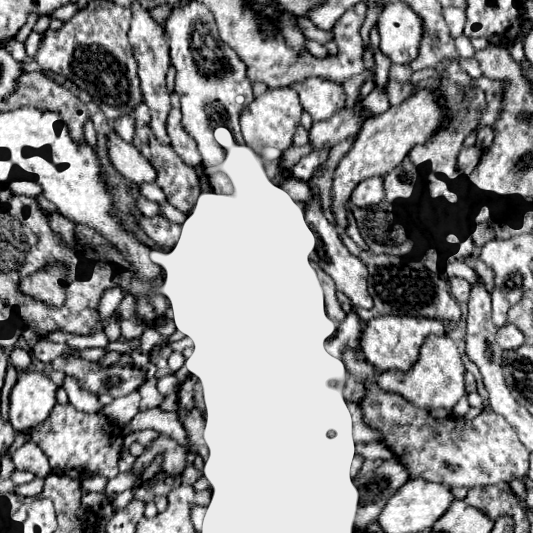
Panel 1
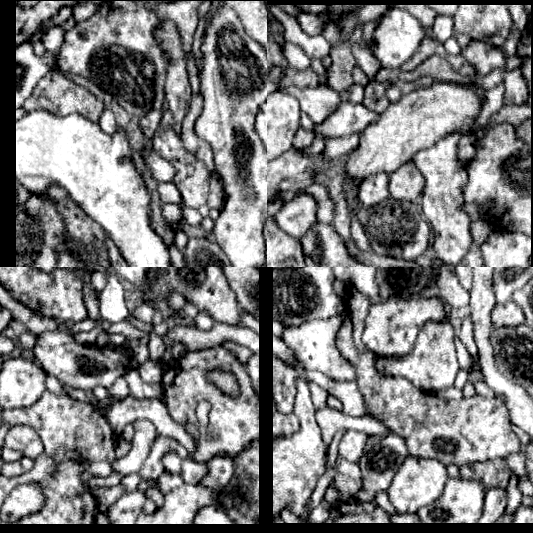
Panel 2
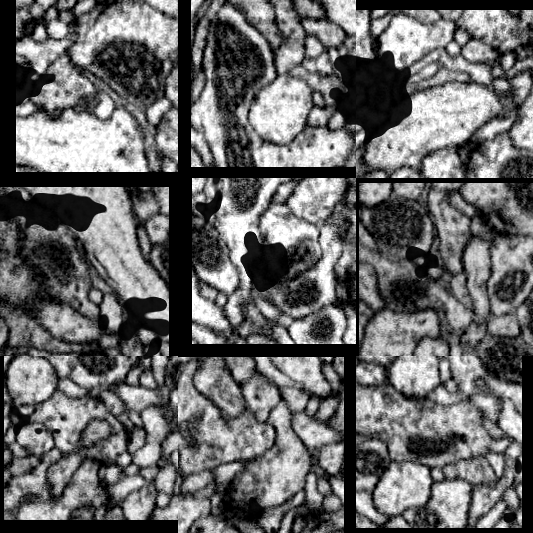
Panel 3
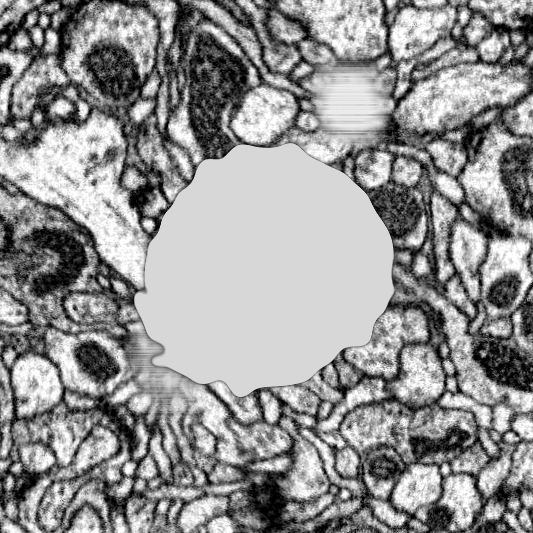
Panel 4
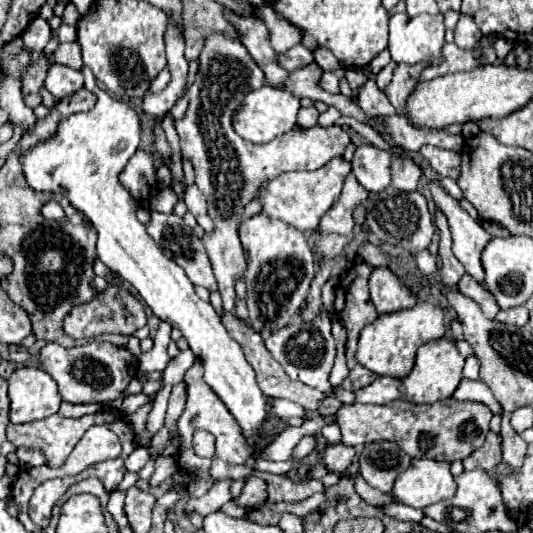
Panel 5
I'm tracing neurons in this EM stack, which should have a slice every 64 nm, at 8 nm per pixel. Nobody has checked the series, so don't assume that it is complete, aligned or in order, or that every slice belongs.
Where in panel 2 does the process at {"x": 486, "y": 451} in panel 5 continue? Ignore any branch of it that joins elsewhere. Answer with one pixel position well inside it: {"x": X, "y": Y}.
{"x": 498, "y": 473}

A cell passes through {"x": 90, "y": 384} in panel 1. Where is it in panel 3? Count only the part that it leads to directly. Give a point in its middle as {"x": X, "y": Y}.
{"x": 97, "y": 360}

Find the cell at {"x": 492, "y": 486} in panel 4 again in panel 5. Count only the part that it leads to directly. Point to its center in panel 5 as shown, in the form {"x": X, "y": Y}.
{"x": 524, "y": 373}

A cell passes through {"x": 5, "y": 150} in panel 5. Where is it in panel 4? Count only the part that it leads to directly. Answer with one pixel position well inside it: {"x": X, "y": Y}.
{"x": 18, "y": 128}

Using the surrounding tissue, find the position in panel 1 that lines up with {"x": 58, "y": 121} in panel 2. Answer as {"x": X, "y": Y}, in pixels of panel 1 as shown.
{"x": 37, "y": 122}

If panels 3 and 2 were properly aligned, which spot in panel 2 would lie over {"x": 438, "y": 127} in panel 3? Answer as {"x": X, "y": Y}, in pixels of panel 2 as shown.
{"x": 436, "y": 122}

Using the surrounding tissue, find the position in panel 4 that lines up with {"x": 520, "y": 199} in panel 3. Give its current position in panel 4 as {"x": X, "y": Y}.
{"x": 517, "y": 192}

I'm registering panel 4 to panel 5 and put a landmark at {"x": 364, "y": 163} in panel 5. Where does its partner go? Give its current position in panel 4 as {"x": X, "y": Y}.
{"x": 364, "y": 161}

